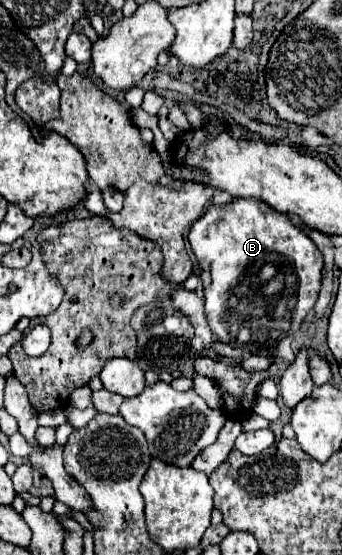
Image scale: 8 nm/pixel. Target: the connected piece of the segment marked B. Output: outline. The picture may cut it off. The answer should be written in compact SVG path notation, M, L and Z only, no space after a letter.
M238 198L230 204L210 206L190 228L190 248L200 264L200 278L204 284L206 316L214 338L244 348L248 352L274 348L292 328L300 328L308 310L314 306L320 292L320 272L324 266L322 252L316 244L296 228L286 214L276 212L266 202L254 198Z

